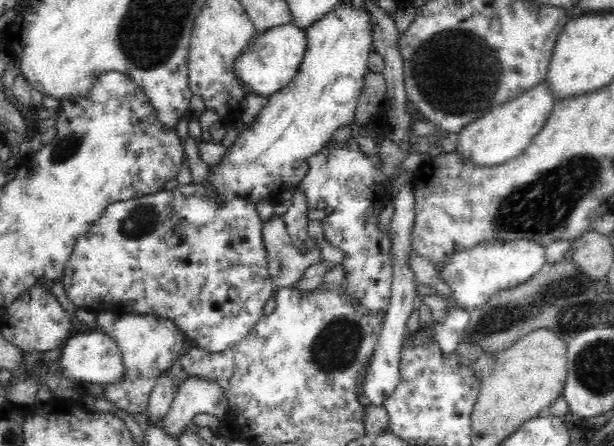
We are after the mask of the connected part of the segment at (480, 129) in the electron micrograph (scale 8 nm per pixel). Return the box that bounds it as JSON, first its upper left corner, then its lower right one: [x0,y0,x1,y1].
[457,82,557,167]

